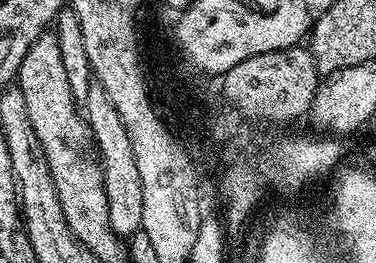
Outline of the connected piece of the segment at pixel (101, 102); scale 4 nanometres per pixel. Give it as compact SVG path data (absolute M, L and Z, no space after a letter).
M96 84L90 86L83 100L83 117L89 124L89 131L93 134L101 159L111 226L122 236L136 235L143 224L143 180L139 176L139 164L135 164L135 148L131 144L131 136L127 136L127 128L115 104L111 104L111 96L107 96L105 89Z

